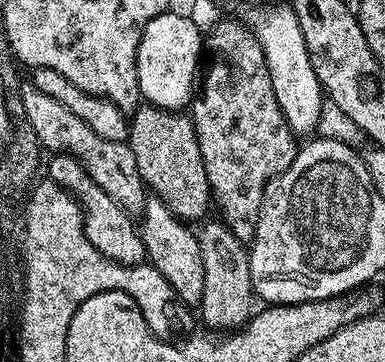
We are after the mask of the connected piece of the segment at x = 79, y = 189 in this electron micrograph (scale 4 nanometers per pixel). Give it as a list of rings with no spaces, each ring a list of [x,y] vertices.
[[[51,154],[50,164],[45,164],[49,182],[60,185],[82,206],[82,224],[88,241],[104,257],[125,267],[135,267],[147,262],[146,250],[139,224],[92,181],[84,166],[70,154]]]

